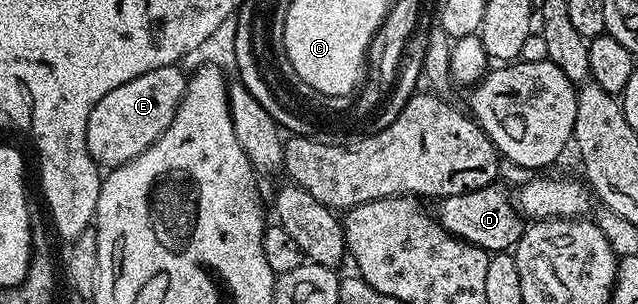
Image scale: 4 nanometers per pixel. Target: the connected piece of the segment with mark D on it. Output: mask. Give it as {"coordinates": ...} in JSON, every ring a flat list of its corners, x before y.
{"coordinates":[[499,185,476,189,472,193,460,193,437,204,436,218,450,235,475,243,487,253,506,253,518,246,518,238,524,230,524,219,515,200]]}

